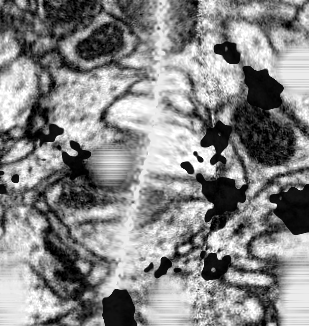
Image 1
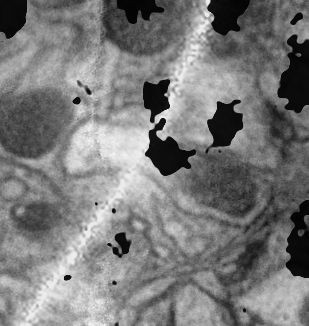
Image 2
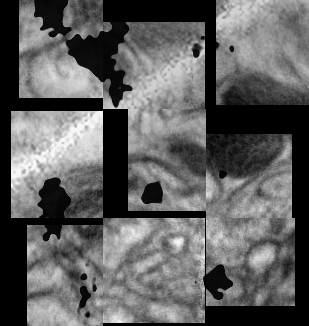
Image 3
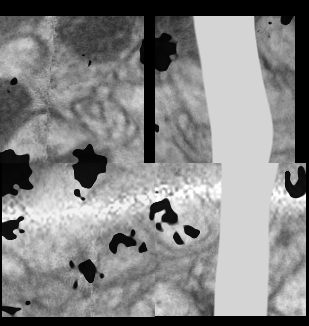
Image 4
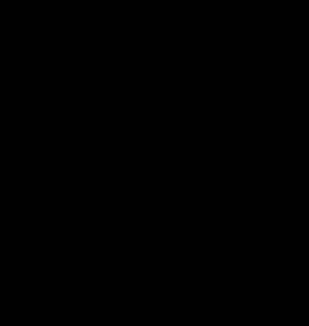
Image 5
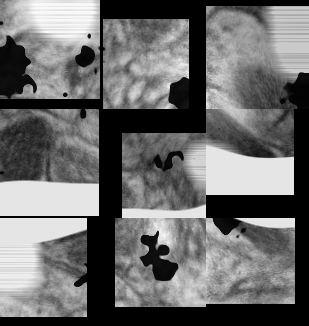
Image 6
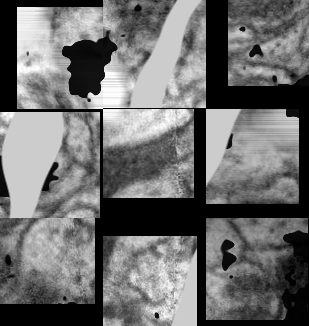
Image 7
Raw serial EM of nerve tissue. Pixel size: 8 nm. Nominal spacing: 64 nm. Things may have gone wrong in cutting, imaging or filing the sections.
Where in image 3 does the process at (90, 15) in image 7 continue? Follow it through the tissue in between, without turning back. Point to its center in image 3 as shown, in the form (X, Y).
(36, 23)

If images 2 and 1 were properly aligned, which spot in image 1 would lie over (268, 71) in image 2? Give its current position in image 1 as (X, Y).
(49, 69)

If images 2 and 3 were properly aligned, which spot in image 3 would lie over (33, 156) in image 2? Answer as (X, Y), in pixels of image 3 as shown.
(237, 176)

